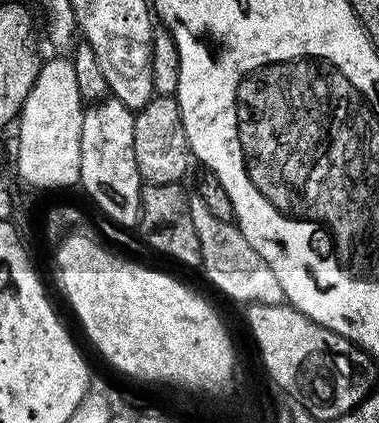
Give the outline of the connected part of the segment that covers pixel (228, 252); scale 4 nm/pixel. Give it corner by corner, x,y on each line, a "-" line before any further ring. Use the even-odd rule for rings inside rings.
197,194
188,196
188,209
190,210
190,222
194,222
194,231
198,234
198,246
202,246
202,258
200,264
208,275
208,280
224,296
237,300
240,306
249,304
265,304
274,306
285,303
282,285
274,270
250,242
240,233
239,228
233,222
222,222
216,215
210,214
209,207

